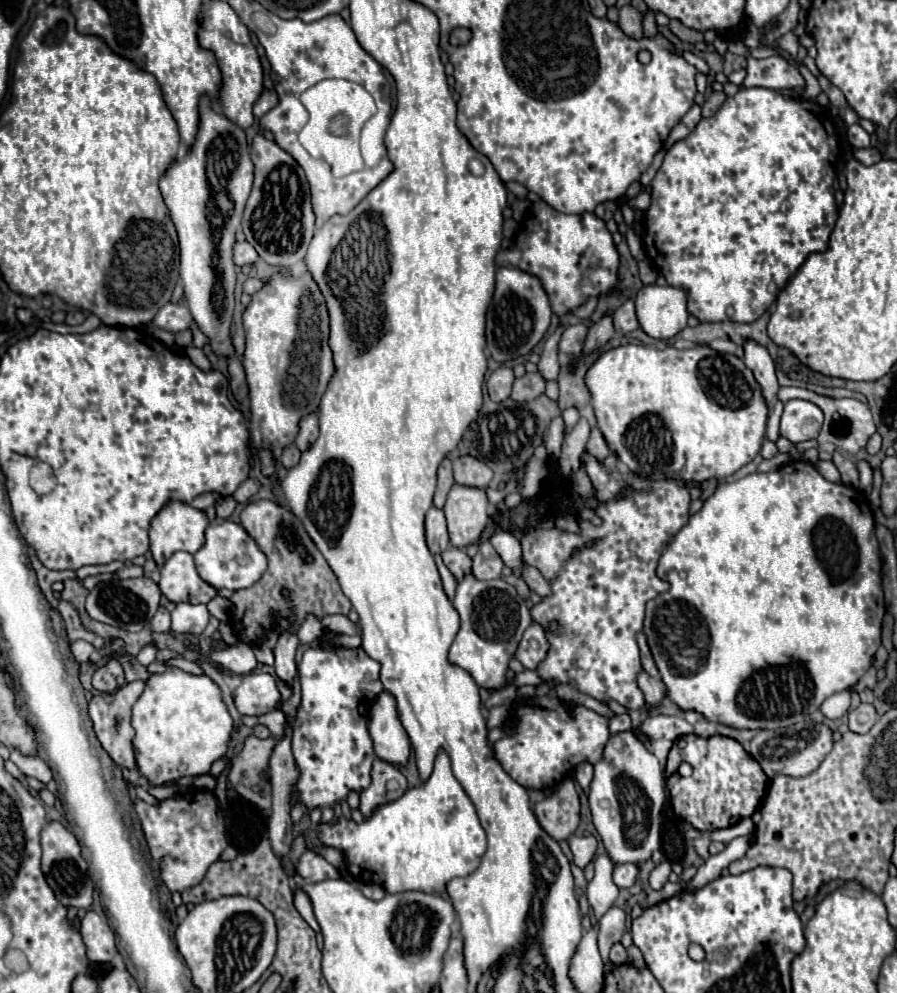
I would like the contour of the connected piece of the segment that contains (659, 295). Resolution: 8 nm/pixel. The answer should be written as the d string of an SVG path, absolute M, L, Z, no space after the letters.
M644 285L636 295L636 317L646 335L670 339L686 327L686 295L668 285Z

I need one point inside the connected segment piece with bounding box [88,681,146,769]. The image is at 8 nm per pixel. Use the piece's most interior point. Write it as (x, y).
(111, 713)

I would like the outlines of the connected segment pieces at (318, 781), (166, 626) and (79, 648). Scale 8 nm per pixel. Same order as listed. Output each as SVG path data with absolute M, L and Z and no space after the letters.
M322 639L322 643L324 643L324 649L312 649L312 647L308 647L308 649L304 651L304 655L302 655L300 665L298 665L298 675L300 675L300 687L302 687L302 691L300 691L300 707L298 707L298 711L296 711L296 719L294 719L296 723L294 723L294 735L292 735L292 753L294 753L296 767L298 767L298 783L294 783L294 793L300 793L300 795L298 795L298 803L302 803L308 811L314 811L316 807L320 807L320 809L330 807L330 809L332 809L336 803L346 801L346 797L348 797L350 791L362 793L362 787L368 787L368 785L370 785L370 763L374 763L376 755L374 755L374 751L372 751L372 739L370 739L368 727L366 727L366 713L368 713L370 703L372 703L372 701L376 699L376 695L384 689L382 683L380 683L380 677L378 677L378 673L380 673L380 663L374 661L374 659L370 659L370 657L362 651L362 647L358 647L358 649L338 649L338 647L330 645L330 643L326 643L324 639Z
M160 607L152 619L152 631L156 633L170 633L170 613Z
M74 641L72 643L72 653L74 653L74 657L76 657L78 663L86 665L94 657L96 649L90 643L86 643L86 641Z

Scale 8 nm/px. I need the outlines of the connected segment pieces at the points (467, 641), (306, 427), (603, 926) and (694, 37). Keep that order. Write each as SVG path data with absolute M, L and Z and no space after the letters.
M468 575L456 587L454 607L460 613L462 625L448 653L450 663L468 671L478 683L478 687L496 691L506 689L508 663L514 657L514 651L518 649L518 639L522 639L526 627L530 627L532 623L532 615L526 601L504 579L478 581Z
M312 413L300 421L300 433L296 437L296 447L304 453L314 445L316 439L318 439L318 417Z
M610 907L598 921L598 947L604 961L608 959L612 943L622 939L624 929L626 929L626 913L620 907Z
M672 19L670 21L670 31L680 39L680 41L684 41L684 43L690 43L690 45L694 45L694 43L700 43L700 41L704 41L704 35L700 33L700 31L694 31L694 29L688 29L688 27L684 27L680 21L676 21L676 19Z

